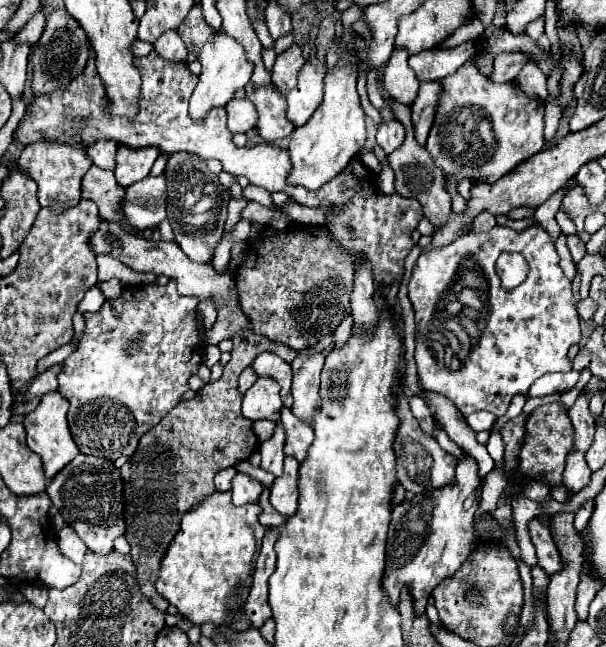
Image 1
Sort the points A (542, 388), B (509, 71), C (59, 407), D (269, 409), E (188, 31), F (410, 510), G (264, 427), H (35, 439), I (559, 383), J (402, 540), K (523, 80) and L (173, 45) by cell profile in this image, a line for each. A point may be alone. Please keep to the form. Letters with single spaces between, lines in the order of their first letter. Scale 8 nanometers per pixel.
A I
B
C H
D
E
F J
G
K
L

